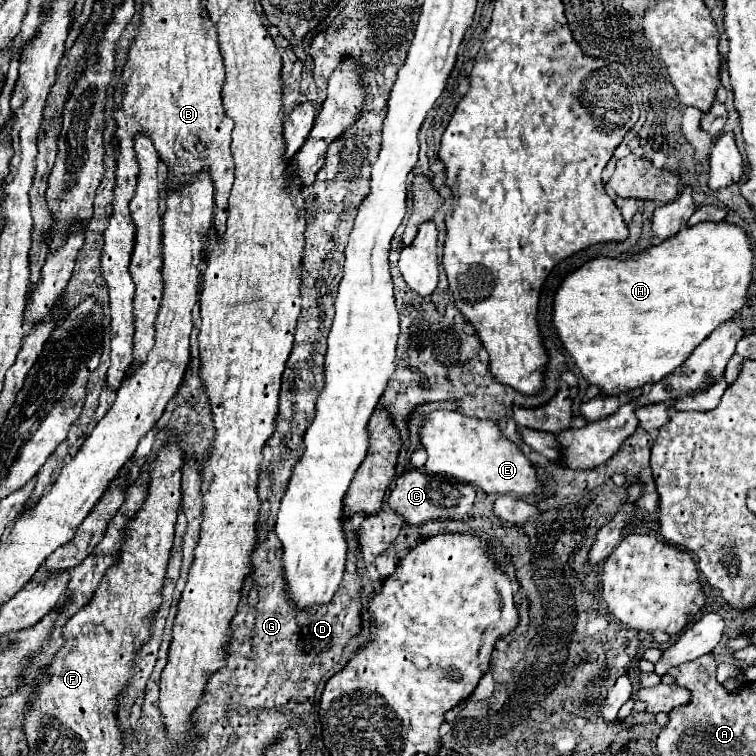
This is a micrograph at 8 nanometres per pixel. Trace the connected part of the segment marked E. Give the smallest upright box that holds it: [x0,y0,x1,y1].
[420,411,546,497]

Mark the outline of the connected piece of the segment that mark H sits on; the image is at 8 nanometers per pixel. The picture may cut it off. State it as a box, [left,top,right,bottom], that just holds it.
[554,223,754,395]

